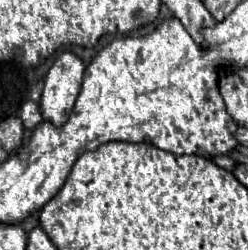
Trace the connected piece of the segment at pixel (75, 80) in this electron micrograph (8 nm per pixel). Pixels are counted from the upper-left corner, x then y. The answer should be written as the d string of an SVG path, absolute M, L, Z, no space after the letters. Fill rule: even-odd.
M66 50L54 60L52 68L46 74L40 98L44 120L50 120L56 126L68 120L82 86L82 76L84 62L74 52Z

